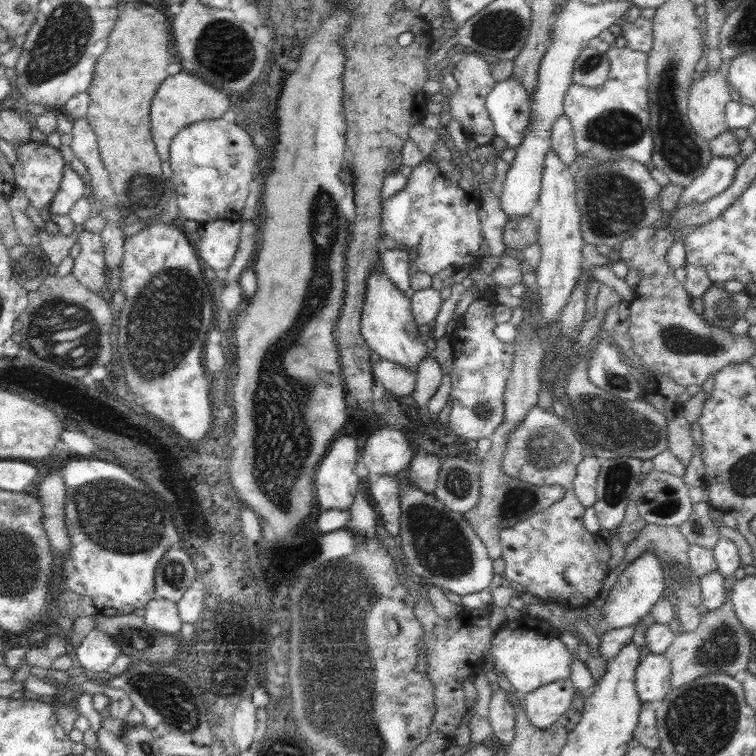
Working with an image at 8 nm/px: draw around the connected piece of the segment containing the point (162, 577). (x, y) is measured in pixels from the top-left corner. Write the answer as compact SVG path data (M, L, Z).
M168 549L155 570L155 598L178 604L186 589L197 579L192 559L184 550Z

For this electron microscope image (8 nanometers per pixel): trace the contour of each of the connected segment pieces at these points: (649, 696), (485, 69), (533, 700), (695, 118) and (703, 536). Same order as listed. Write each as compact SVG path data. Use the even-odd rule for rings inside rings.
M650 653L642 658L635 670L635 685L643 702L662 700L672 688L670 660Z
M467 52L462 55L458 63L449 66L456 78L457 92L450 94L449 102L452 120L458 120L462 125L463 132L468 139L475 140L479 145L492 143L496 132L494 132L493 122L485 106L486 98L490 90L494 88L495 81L491 76L491 64L486 57L476 52Z
M570 679L539 686L522 696L523 708L534 728L550 728L571 706L575 692Z
M715 71L714 73L704 74L703 78L695 81L690 88L687 117L690 120L690 124L692 124L692 128L694 128L694 132L708 143L712 138L716 138L716 136L729 128L725 116L725 108L726 103L732 100L732 97L727 84L725 77Z
M705 501L694 503L690 516L679 526L679 530L689 545L702 546L712 550L721 535L710 517L709 503Z

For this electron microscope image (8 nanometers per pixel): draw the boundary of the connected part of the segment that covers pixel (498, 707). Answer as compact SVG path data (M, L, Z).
M502 689L496 691L489 704L490 725L492 728L492 739L498 744L510 745L514 740L516 711L508 700L508 693Z

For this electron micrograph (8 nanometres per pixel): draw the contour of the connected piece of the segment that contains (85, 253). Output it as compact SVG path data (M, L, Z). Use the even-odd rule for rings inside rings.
M96 242L96 246L80 246L80 248L72 274L85 288L94 293L103 294L106 290L103 277L105 266L103 243Z

